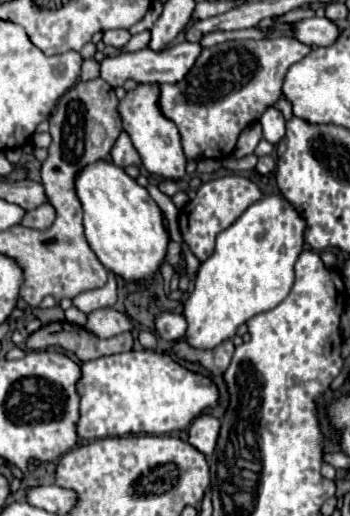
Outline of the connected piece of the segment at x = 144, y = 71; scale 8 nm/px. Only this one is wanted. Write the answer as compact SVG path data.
M180 42L174 46L168 46L164 52L152 52L148 48L138 50L138 52L120 52L118 56L108 56L100 62L100 78L106 80L112 88L122 86L124 80L132 78L136 82L160 82L160 84L176 84L180 82L190 68L194 66L196 58L200 56L202 46L198 42Z

